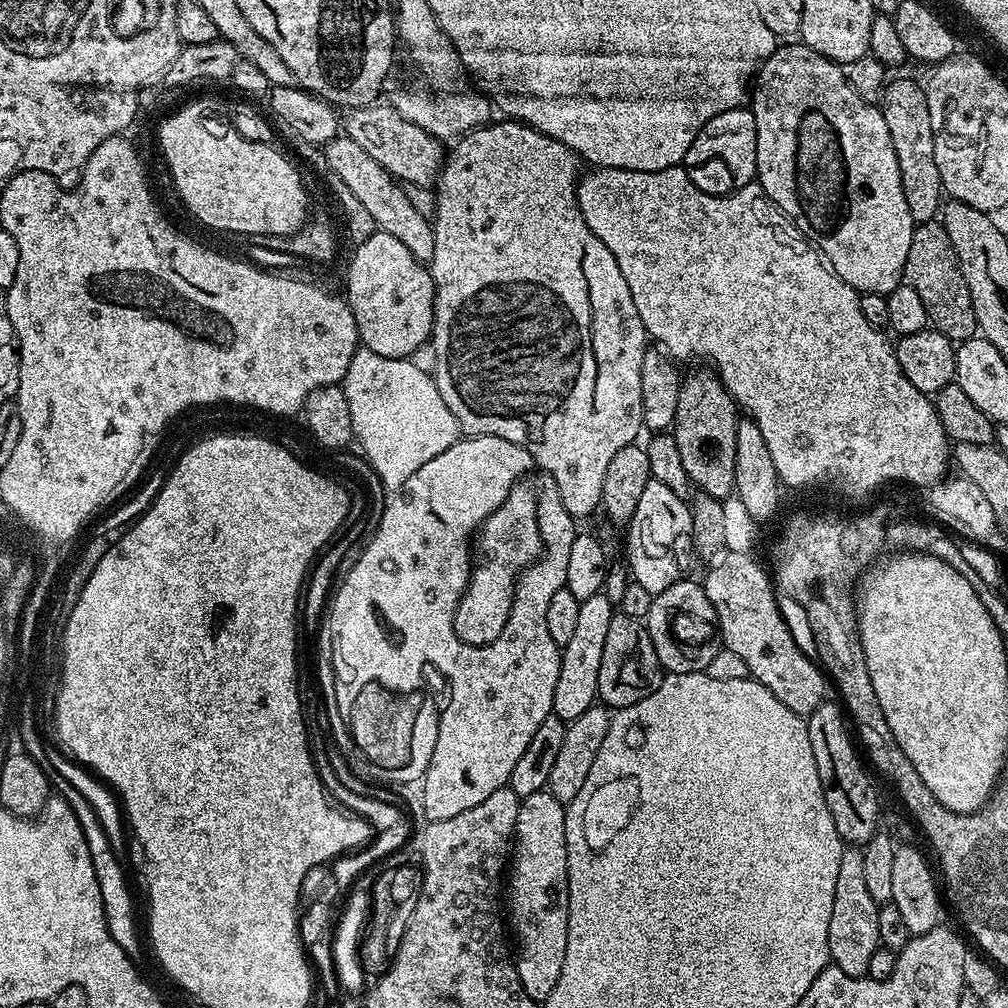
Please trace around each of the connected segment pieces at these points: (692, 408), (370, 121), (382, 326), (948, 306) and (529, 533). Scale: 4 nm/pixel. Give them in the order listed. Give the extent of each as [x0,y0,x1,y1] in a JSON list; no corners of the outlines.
[[672,369,740,500],[342,102,446,185],[346,230,436,360],[904,223,978,342],[452,482,544,647]]

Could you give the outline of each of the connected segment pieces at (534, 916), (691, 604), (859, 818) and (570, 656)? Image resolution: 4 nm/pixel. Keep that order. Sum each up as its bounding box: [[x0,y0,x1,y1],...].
[[506,791,568,1002],[644,579,720,675],[806,702,881,846],[552,592,613,722]]

